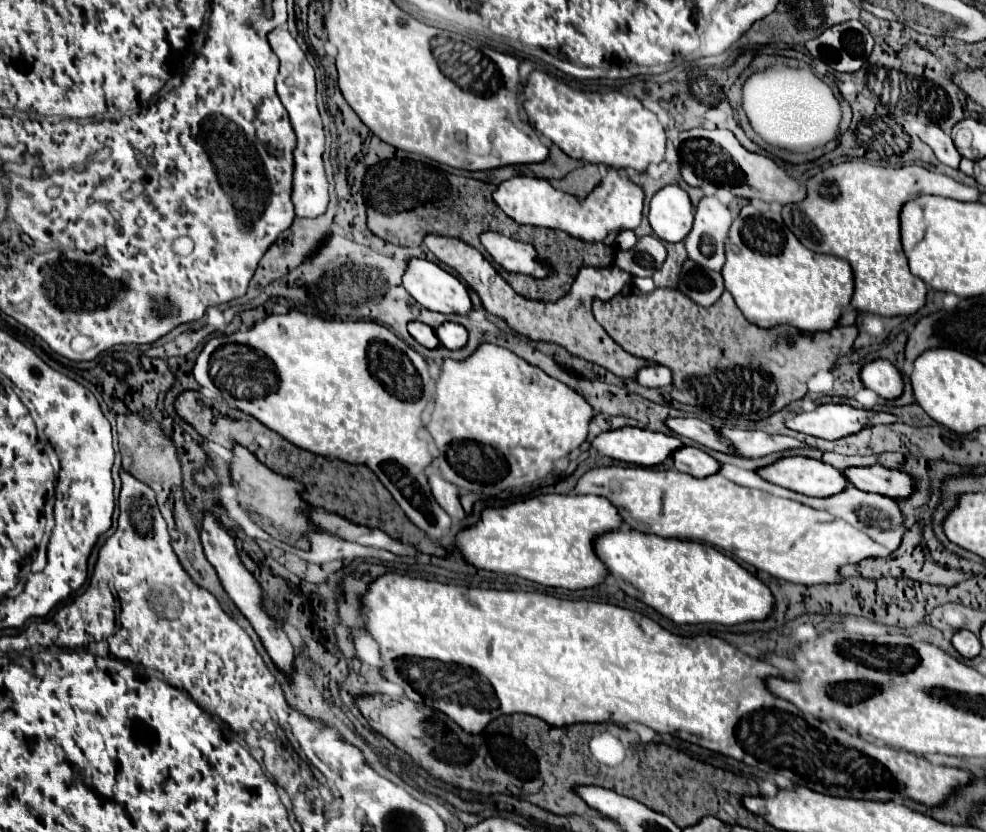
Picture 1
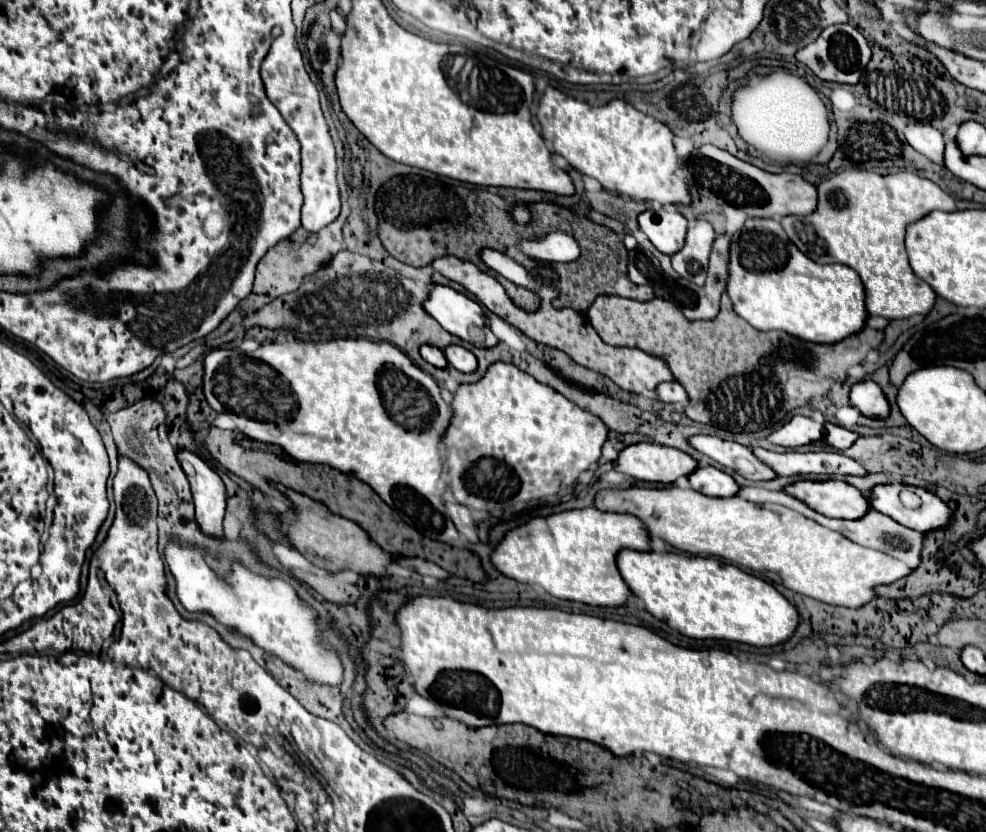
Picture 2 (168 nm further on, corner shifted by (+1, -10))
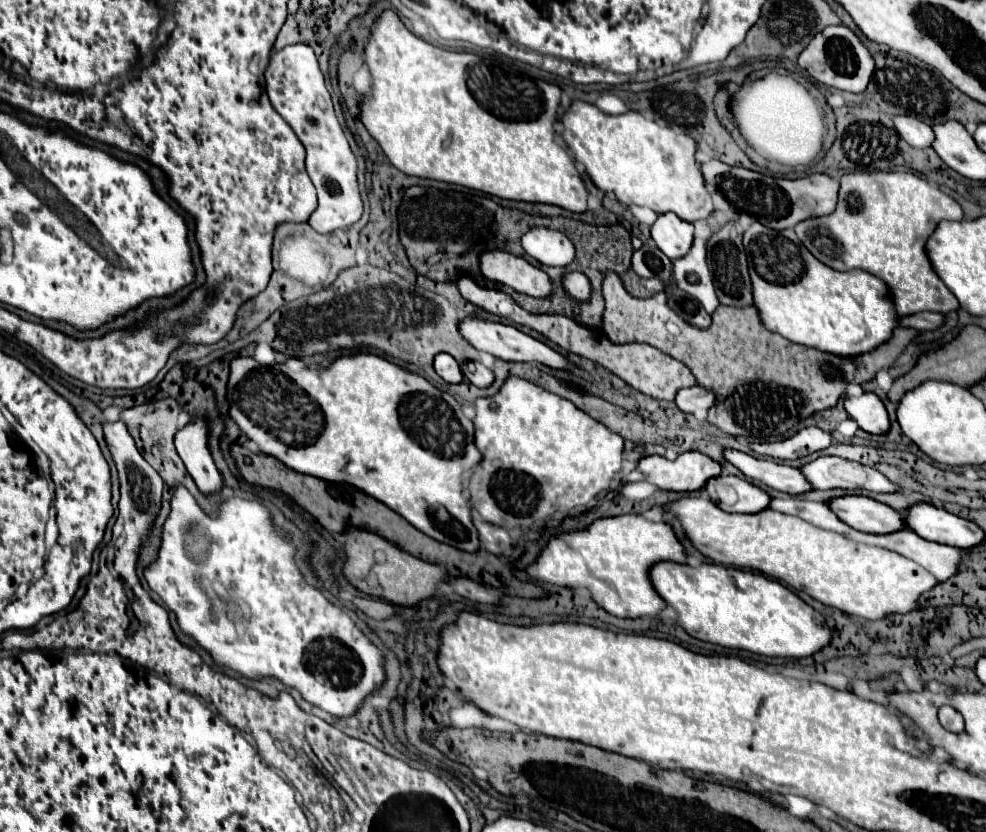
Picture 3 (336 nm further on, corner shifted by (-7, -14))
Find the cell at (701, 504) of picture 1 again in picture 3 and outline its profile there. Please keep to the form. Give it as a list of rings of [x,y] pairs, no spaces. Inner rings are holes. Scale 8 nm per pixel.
[[[690,496],[690,498],[682,498],[682,500],[674,500],[670,504],[664,504],[662,512],[670,512],[672,516],[676,516],[682,522],[682,530],[686,532],[692,546],[700,554],[712,558],[714,562],[724,564],[724,566],[758,570],[766,576],[772,576],[788,586],[792,586],[798,592],[806,592],[808,596],[812,596],[814,600],[818,600],[826,606],[838,608],[846,614],[860,616],[866,620],[878,620],[886,614],[896,614],[896,612],[906,614],[918,606],[918,596],[922,592],[926,592],[938,584],[930,572],[926,572],[922,566],[916,566],[912,560],[900,556],[896,552],[890,552],[890,550],[884,550],[878,546],[856,544],[842,534],[822,530],[818,526],[812,526],[810,522],[804,522],[798,516],[782,514],[782,512],[776,512],[770,508],[756,512],[756,514],[728,514],[728,512],[722,512],[716,504],[712,504],[710,500],[706,500],[702,496]]]

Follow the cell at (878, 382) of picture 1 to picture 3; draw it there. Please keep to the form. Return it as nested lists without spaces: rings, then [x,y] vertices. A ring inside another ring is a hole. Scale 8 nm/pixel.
[[[864,392],[860,398],[848,398],[844,402],[850,418],[870,434],[884,434],[890,428],[890,418],[886,406],[874,392]]]

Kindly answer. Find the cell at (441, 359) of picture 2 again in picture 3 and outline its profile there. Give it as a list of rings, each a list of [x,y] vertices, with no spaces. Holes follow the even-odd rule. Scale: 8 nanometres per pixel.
[[[444,352],[434,358],[434,370],[438,372],[438,376],[442,376],[450,384],[462,382],[462,372],[460,372],[458,362],[452,356],[444,354]]]

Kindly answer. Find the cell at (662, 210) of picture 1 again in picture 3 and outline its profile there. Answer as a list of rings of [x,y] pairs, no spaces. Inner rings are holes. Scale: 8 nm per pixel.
[[[674,212],[660,214],[650,230],[652,230],[652,240],[656,242],[656,246],[670,260],[686,256],[694,240],[694,226],[690,222],[680,220]]]

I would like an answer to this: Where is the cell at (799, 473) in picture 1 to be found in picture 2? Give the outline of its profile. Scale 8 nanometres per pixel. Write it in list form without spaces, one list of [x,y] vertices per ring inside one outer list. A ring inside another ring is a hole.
[[[804,480],[786,486],[786,492],[828,518],[858,520],[870,510],[868,498],[858,488],[840,480],[826,482]]]

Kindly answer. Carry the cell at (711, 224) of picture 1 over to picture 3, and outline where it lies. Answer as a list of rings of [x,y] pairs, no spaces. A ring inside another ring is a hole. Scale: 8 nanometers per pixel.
[[[694,238],[690,252],[674,260],[674,278],[678,288],[702,302],[708,314],[718,308],[713,276],[706,262],[706,240]]]

